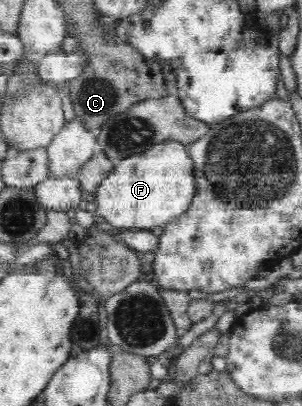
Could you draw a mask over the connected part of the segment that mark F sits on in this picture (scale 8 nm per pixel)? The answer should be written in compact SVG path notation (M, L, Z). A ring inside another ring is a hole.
M167 140L159 144L148 146L142 153L135 153L122 158L115 164L109 175L96 187L95 195L90 198L95 203L98 213L111 226L117 229L143 229L152 230L155 226L164 226L173 218L185 214L191 206L195 196L195 179L189 172L193 170L193 161L187 154L187 147L176 140Z

